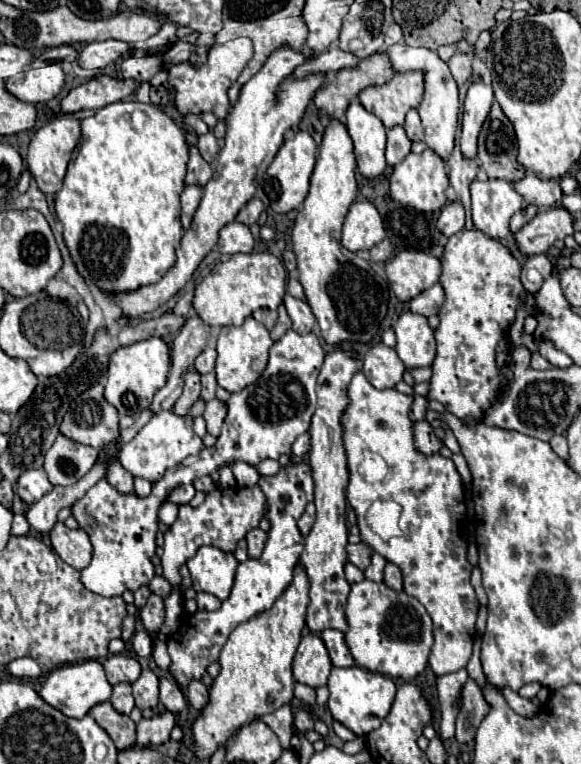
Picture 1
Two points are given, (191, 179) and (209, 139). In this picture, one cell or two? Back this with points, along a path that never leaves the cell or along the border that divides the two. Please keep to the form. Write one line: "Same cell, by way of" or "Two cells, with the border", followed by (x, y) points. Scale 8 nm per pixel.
Two cells, with the border (196, 146), (199, 150), (199, 153), (201, 154), (201, 157), (203, 157), (203, 159), (205, 159), (207, 163), (213, 165)

